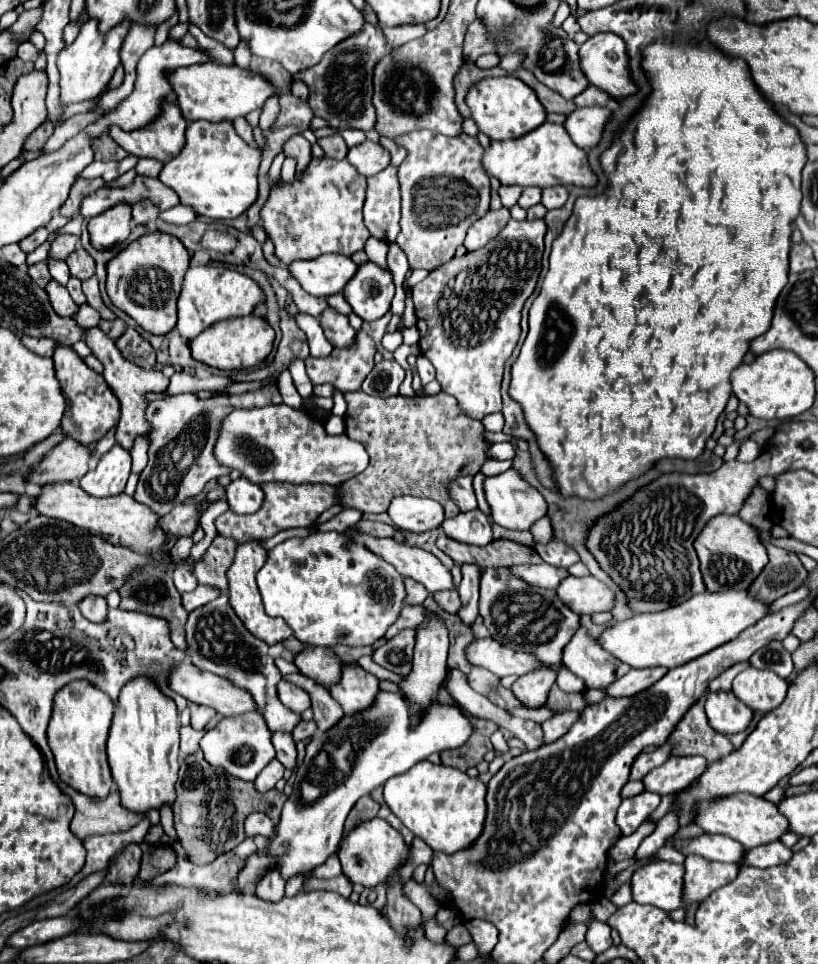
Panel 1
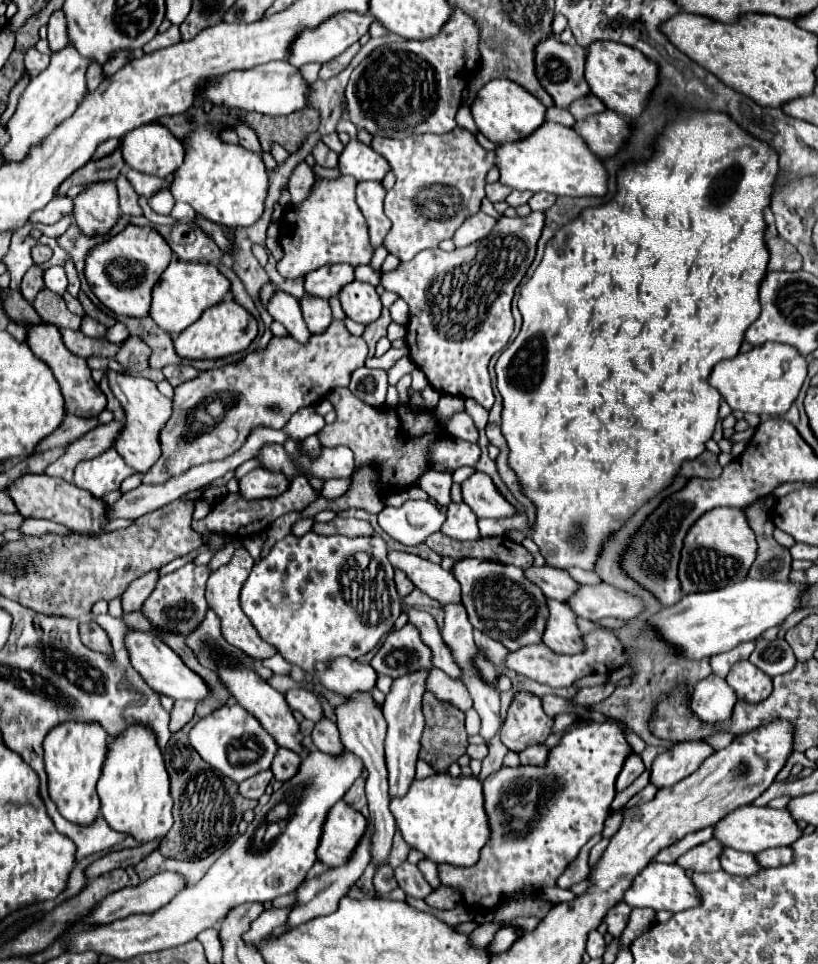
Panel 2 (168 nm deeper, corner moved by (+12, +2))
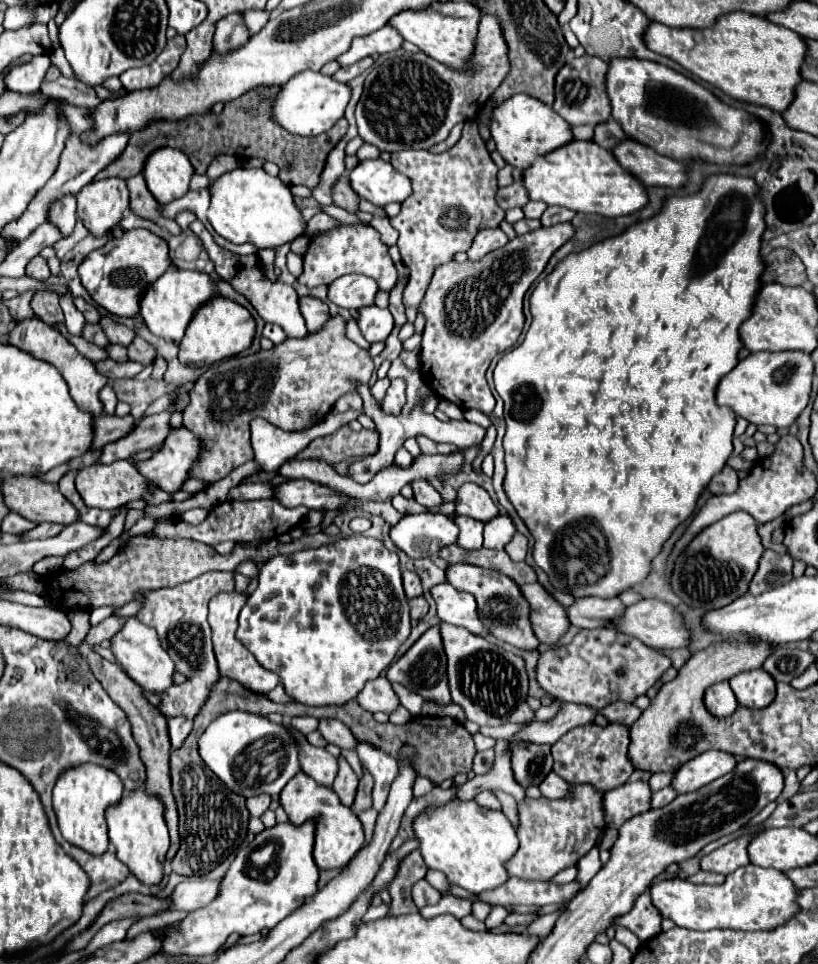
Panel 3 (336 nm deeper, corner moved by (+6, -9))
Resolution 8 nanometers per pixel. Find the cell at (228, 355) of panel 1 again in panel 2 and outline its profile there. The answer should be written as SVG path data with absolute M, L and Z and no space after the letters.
M227 299L223 305L215 305L215 309L207 309L207 313L199 317L199 321L195 321L183 333L179 333L175 337L175 351L183 359L217 359L245 351L255 337L257 337L255 317L247 309L243 309L237 301Z

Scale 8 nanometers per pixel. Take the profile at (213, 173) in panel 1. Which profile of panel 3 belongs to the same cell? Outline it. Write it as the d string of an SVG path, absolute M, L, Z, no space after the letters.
M239 166L225 172L209 186L209 194L211 210L207 212L213 216L207 214L207 218L215 232L233 244L251 242L257 248L275 248L295 240L305 230L305 220L293 204L289 186L285 186L279 178L269 176L263 168Z

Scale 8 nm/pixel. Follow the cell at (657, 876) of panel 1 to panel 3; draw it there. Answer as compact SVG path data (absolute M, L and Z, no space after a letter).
M747 864L743 868L737 868L733 874L727 876L727 880L721 886L699 886L693 882L687 882L683 878L665 878L649 888L653 906L661 912L663 918L671 918L677 926L691 928L691 930L711 930L711 928L735 928L735 930L771 930L785 920L789 920L797 912L795 894L797 888L793 882L773 868L761 868Z

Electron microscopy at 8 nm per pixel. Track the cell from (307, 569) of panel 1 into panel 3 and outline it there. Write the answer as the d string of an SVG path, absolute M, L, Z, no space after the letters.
M351 534L315 550L273 556L259 572L259 586L239 614L237 638L263 668L279 674L285 692L293 700L325 706L353 700L367 680L377 678L393 662L409 632L409 604L403 592L397 554L375 538Z

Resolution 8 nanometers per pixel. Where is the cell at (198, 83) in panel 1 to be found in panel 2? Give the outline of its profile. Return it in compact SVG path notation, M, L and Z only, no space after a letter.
M271 61L265 65L257 65L249 71L235 71L219 77L217 83L209 83L203 91L203 99L209 99L213 105L235 107L243 111L255 111L263 115L291 115L309 105L309 83L301 77L299 69L289 61Z

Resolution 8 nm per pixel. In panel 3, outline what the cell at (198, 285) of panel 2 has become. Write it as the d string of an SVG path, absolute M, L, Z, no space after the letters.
M169 268L155 284L149 286L145 296L141 298L141 316L147 324L147 328L165 340L181 342L185 336L185 330L189 322L193 320L195 312L207 304L217 294L217 282L205 274L205 272L193 272L193 270L179 270Z

